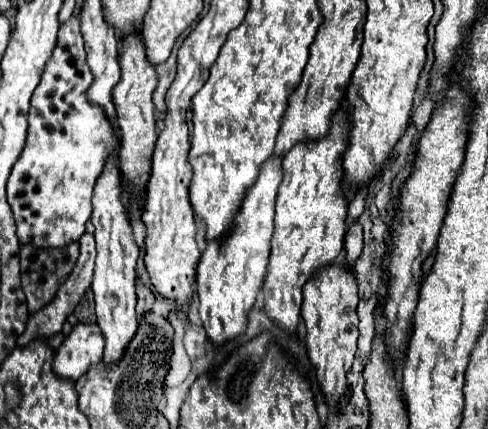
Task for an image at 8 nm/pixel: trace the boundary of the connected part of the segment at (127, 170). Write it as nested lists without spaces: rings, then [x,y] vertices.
[[[133,34],[121,42],[121,80],[113,88],[113,102],[117,108],[117,122],[121,130],[121,150],[119,150],[119,168],[123,178],[135,184],[135,190],[143,194],[143,184],[147,182],[149,168],[151,168],[151,154],[155,148],[155,106],[151,102],[153,90],[157,86],[155,68],[149,64],[143,48],[143,40]]]

